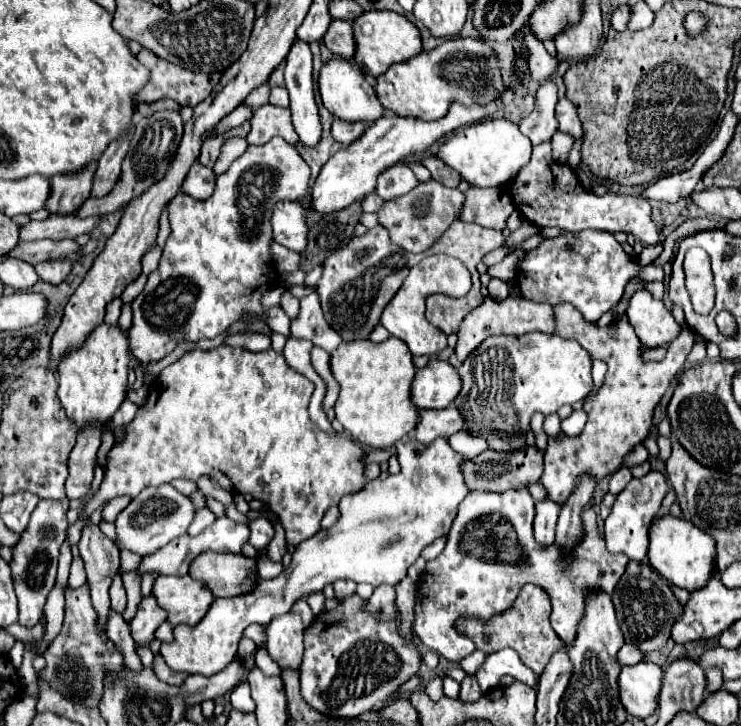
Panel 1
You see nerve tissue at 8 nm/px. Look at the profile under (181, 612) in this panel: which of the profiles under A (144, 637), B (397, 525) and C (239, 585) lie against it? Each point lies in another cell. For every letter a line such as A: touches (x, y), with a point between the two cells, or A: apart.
A: touches (159, 606)
B: touches (199, 620)
C: touches (203, 583)

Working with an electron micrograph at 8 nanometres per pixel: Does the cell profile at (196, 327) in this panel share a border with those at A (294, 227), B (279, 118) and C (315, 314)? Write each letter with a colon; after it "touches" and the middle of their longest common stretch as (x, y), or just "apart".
A: touches (274, 211)
B: touches (274, 137)
C: touches (289, 328)

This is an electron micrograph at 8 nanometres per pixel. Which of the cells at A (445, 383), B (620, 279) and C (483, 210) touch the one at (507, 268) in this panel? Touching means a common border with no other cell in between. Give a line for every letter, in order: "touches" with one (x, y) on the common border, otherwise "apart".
A: apart
B: touches (519, 266)
C: apart

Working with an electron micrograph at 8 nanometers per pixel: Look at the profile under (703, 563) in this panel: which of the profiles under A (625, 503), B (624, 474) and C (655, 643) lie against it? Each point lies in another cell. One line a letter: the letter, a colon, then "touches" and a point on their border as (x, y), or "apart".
A: touches (648, 538)
B: apart
C: touches (658, 573)

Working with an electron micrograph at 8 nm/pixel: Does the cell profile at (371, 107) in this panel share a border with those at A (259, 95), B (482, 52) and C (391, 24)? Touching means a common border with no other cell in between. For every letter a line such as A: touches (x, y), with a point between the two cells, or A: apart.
A: apart
B: touches (377, 97)
C: touches (361, 69)

